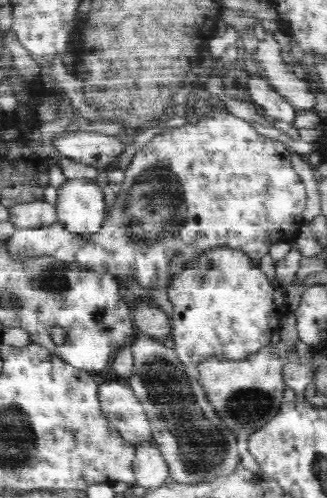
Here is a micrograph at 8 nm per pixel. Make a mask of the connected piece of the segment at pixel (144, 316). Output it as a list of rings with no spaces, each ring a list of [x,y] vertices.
[[[138,303],[132,308],[132,317],[140,335],[154,337],[156,341],[164,341],[172,336],[171,320],[166,307],[160,311],[148,303]]]

